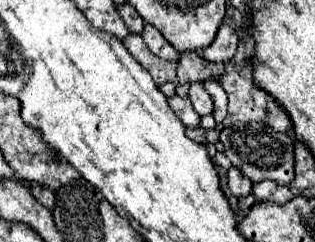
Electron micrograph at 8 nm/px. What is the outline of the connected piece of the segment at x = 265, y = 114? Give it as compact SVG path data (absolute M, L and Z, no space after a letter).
M247 59L239 71L233 71L233 73L223 73L219 77L219 83L221 87L225 89L227 97L229 97L229 115L225 119L225 125L231 125L235 121L243 121L243 123L249 123L249 121L259 121L259 123L265 123L277 131L283 131L283 133L289 133L291 131L291 117L289 113L285 113L285 109L281 109L279 101L275 101L269 93L261 91L261 87L255 85L253 81L253 61Z

